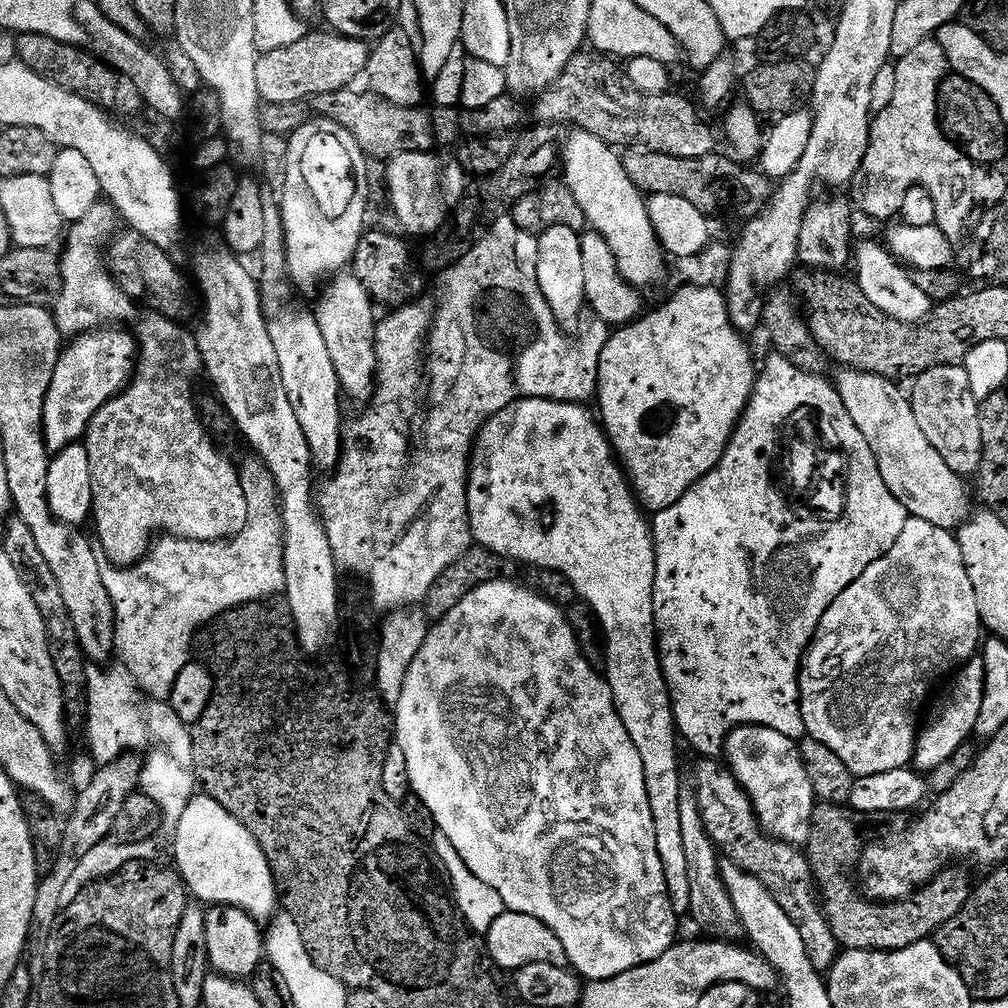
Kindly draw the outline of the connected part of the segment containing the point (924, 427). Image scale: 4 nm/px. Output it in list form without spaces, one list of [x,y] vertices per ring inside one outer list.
[[[937,364],[911,381],[910,399],[918,427],[930,441],[930,446],[946,458],[946,466],[961,478],[975,477],[982,462],[981,401],[970,390],[970,378],[960,364]]]

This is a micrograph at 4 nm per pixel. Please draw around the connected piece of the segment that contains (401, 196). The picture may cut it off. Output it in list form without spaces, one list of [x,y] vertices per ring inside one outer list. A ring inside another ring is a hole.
[[[435,152],[398,154],[387,161],[388,196],[400,219],[403,231],[435,234],[447,225],[455,207],[466,191],[466,173],[459,159],[447,160],[447,155]]]

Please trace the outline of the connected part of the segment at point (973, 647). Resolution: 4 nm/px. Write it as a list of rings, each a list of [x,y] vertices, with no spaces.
[[[917,516],[909,518],[906,526],[902,526],[902,534],[898,534],[898,542],[894,542],[894,546],[890,546],[890,550],[886,550],[882,558],[866,566],[864,573],[849,588],[842,590],[838,598],[834,598],[834,602],[828,607],[818,626],[816,639],[812,641],[800,670],[800,713],[804,719],[805,733],[811,739],[822,742],[822,746],[830,746],[830,750],[834,750],[834,754],[838,754],[838,758],[846,762],[846,766],[856,778],[870,774],[886,774],[886,770],[909,767],[916,755],[918,721],[921,719],[920,707],[923,706],[932,683],[939,676],[946,675],[948,671],[951,673],[959,669],[977,655],[982,644],[980,632],[982,633],[982,625],[974,586],[971,585],[970,574],[967,573],[966,562],[963,561],[957,537],[949,529],[934,526],[934,522],[922,522],[922,518]]]

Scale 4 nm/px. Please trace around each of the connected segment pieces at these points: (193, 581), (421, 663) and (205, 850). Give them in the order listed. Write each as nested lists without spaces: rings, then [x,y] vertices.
[[[252,458],[252,460],[246,461],[244,465],[241,463],[238,471],[240,473],[240,481],[242,482],[242,490],[246,494],[248,517],[246,518],[246,526],[237,536],[232,537],[230,540],[182,540],[175,534],[164,534],[161,535],[164,537],[149,550],[148,557],[146,557],[145,560],[138,561],[133,568],[116,568],[120,566],[101,567],[102,582],[106,586],[106,594],[110,594],[110,602],[114,606],[114,614],[116,615],[115,655],[119,657],[123,665],[128,668],[130,674],[132,674],[136,680],[138,687],[140,687],[145,694],[153,696],[155,699],[167,701],[169,697],[171,697],[178,674],[182,674],[184,667],[193,659],[192,639],[195,638],[196,631],[198,631],[199,628],[207,629],[212,621],[217,620],[223,612],[228,612],[228,606],[231,604],[239,604],[241,600],[254,598],[276,598],[285,591],[284,524],[280,495],[277,492],[275,480],[268,472],[267,466],[259,458]]]
[[[506,579],[495,580],[486,586],[478,586],[473,592],[466,594],[466,598],[462,598],[462,602],[458,602],[458,606],[454,606],[454,610],[450,610],[450,614],[446,614],[441,620],[435,621],[428,632],[428,637],[422,644],[422,648],[418,650],[417,657],[414,658],[408,672],[406,672],[401,698],[394,708],[394,720],[399,727],[404,751],[408,754],[409,767],[412,770],[412,781],[415,781],[416,788],[419,788],[421,798],[428,800],[428,804],[431,804],[437,820],[440,820],[440,824],[444,825],[445,832],[448,832],[452,840],[455,840],[456,848],[463,853],[465,860],[475,862],[479,866],[484,880],[489,884],[496,885],[496,888],[503,893],[504,899],[508,901],[512,912],[540,919],[558,936],[558,941],[562,942],[563,949],[566,950],[568,955],[568,963],[577,976],[588,982],[609,980],[618,974],[626,974],[638,966],[654,962],[654,958],[666,954],[666,950],[677,943],[678,940],[678,936],[676,936],[678,915],[672,909],[671,898],[668,897],[666,876],[663,873],[662,860],[658,854],[657,839],[655,838],[654,817],[650,812],[649,797],[646,794],[646,774],[642,774],[642,758],[638,755],[638,746],[634,746],[634,742],[630,742],[630,734],[626,734],[626,726],[622,726],[622,718],[616,709],[616,703],[612,697],[612,691],[607,679],[601,673],[599,676],[592,669],[591,662],[580,653],[580,644],[576,641],[576,632],[572,629],[571,622],[564,617],[567,616],[565,609],[553,604],[551,600],[547,600],[545,596],[541,596],[539,592],[531,587],[528,588],[523,588],[520,582],[516,580]]]
[[[196,794],[186,806],[181,820],[174,825],[176,832],[175,871],[180,873],[184,887],[204,906],[234,906],[250,914],[258,922],[271,921],[278,912],[278,893],[272,868],[262,846],[216,801],[206,794]]]

